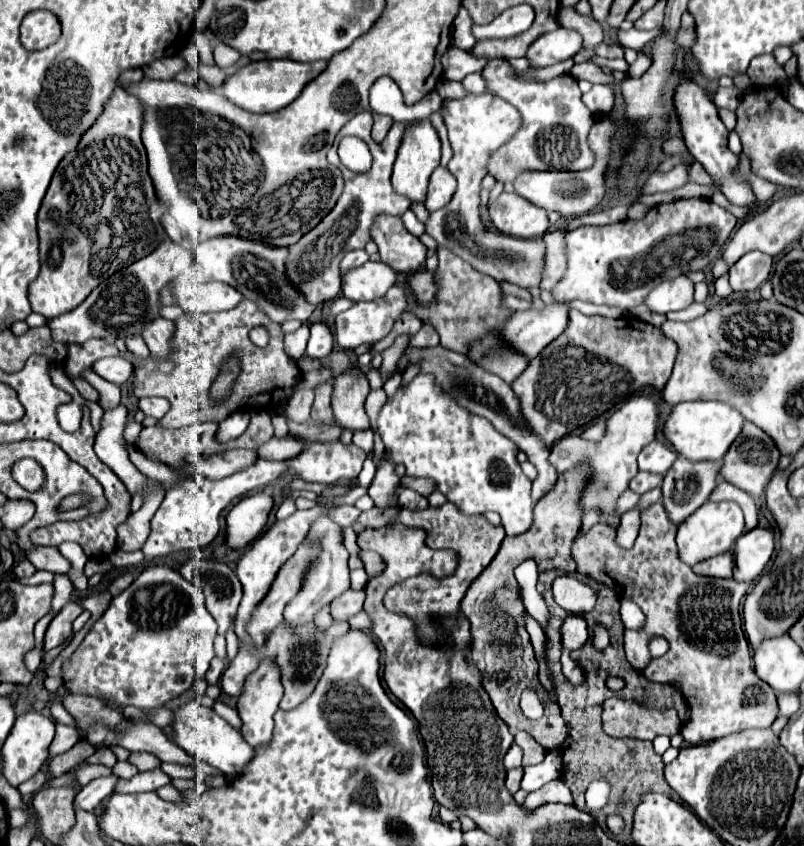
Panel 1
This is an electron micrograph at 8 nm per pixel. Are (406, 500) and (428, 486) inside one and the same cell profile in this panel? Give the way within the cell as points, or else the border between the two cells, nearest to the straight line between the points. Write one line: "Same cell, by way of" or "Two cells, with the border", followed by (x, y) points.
Two cells, with the border (401, 487), (413, 489), (415, 492), (418, 491), (420, 495), (428, 497)

